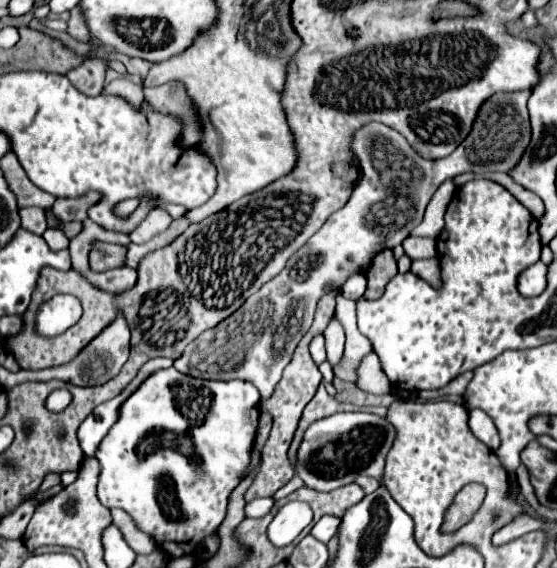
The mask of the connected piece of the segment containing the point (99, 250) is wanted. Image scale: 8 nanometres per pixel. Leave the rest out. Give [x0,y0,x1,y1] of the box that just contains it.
[89,244,127,272]

